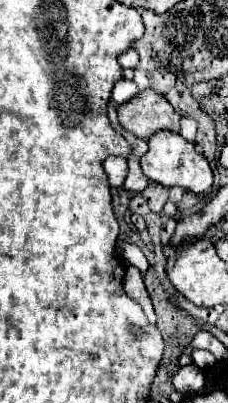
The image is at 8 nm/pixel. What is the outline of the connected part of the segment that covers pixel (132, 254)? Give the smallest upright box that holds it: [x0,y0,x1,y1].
[117,241,149,273]

